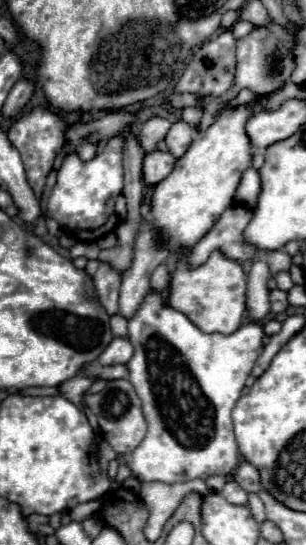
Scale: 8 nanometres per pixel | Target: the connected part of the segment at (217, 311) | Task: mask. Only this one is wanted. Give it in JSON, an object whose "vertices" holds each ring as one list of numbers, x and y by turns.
{"vertices":[[184,249,180,251,178,265,172,273,168,303,204,333,234,333,242,325,246,311,246,275,238,261,226,257,218,249,210,253,206,263,192,267,188,263,188,249]]}

